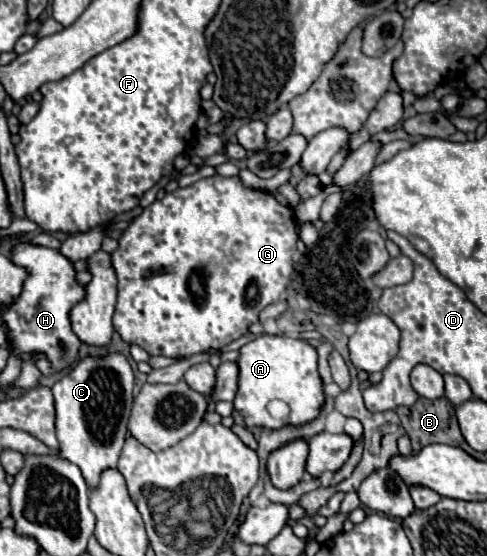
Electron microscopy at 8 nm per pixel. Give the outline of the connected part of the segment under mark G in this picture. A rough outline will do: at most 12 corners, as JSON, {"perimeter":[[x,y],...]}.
{"perimeter":[[214,175],[112,253],[114,329],[190,357],[286,291],[294,211]]}

